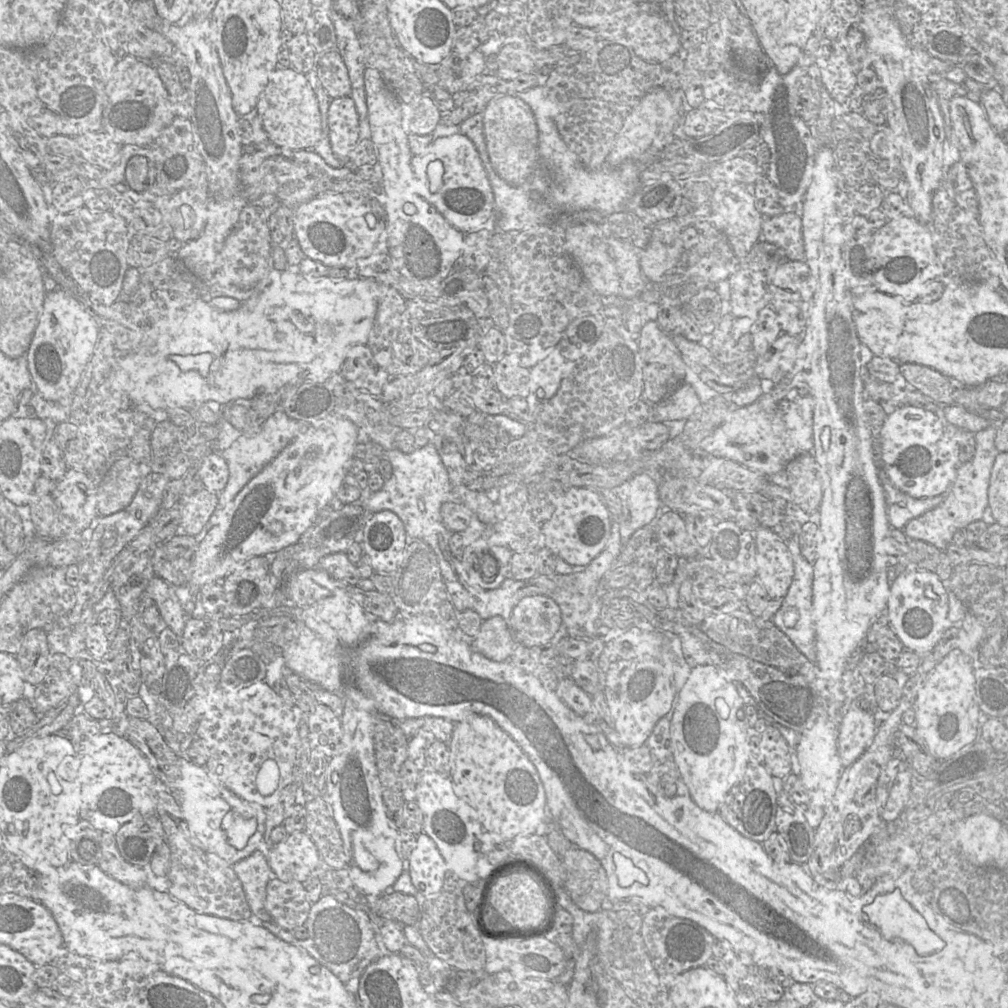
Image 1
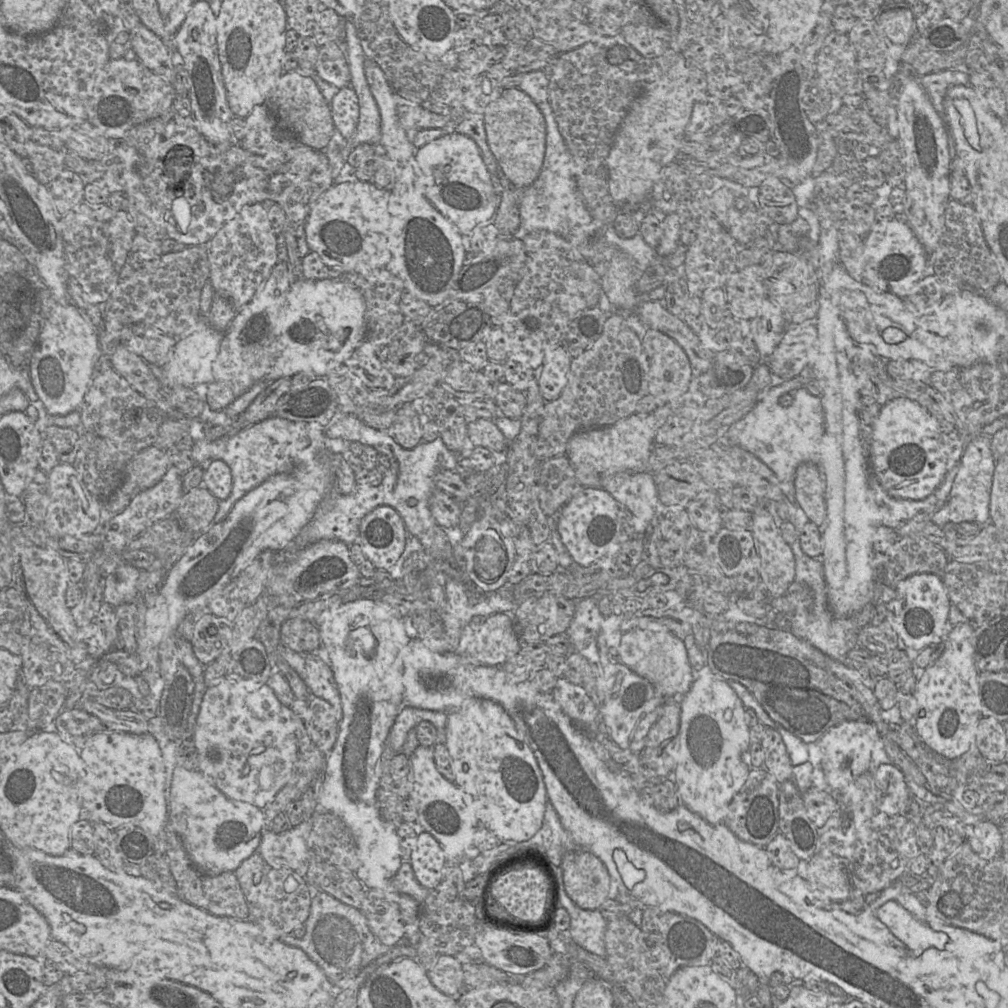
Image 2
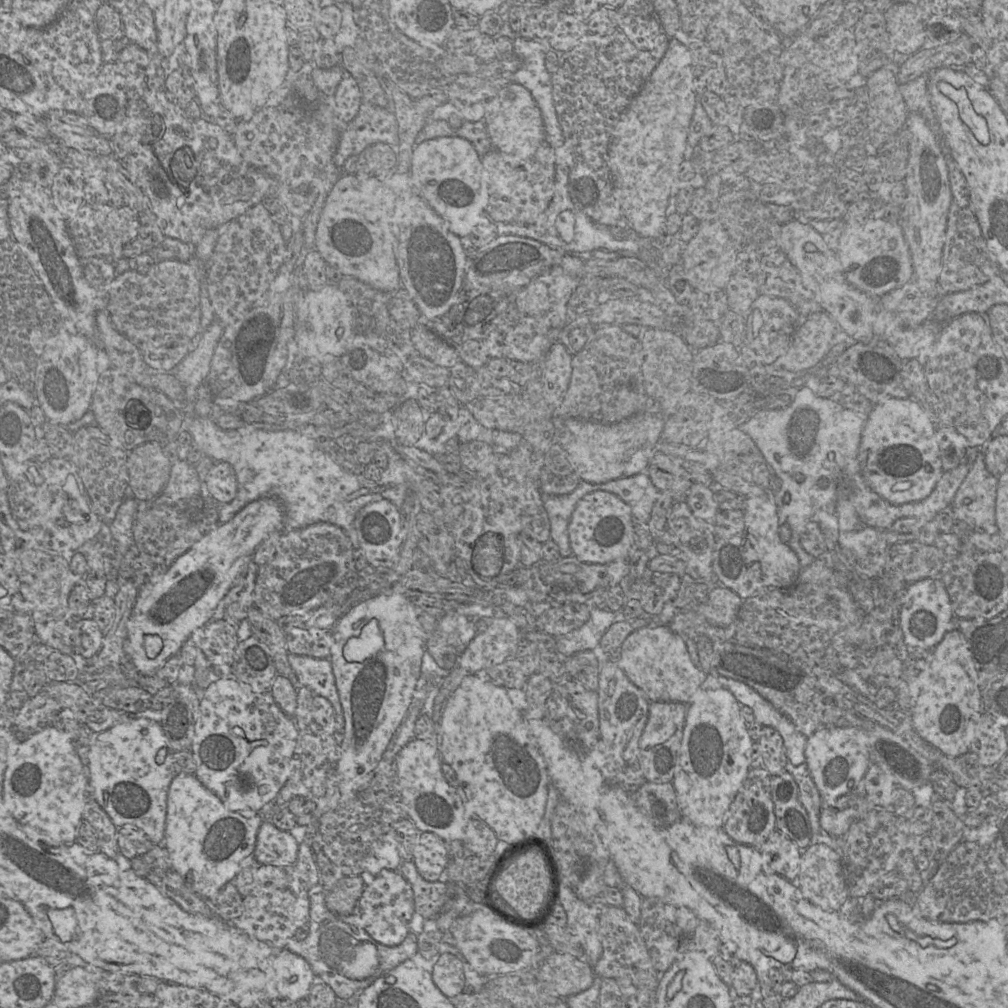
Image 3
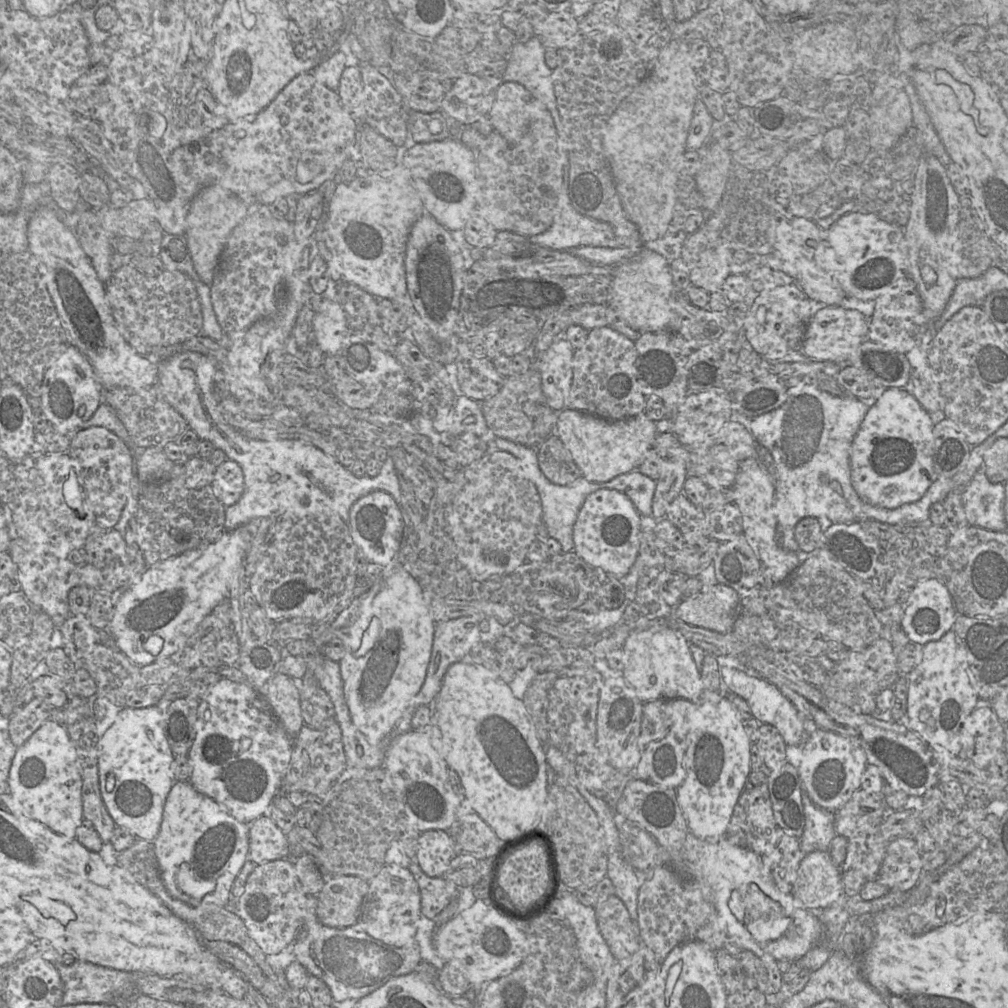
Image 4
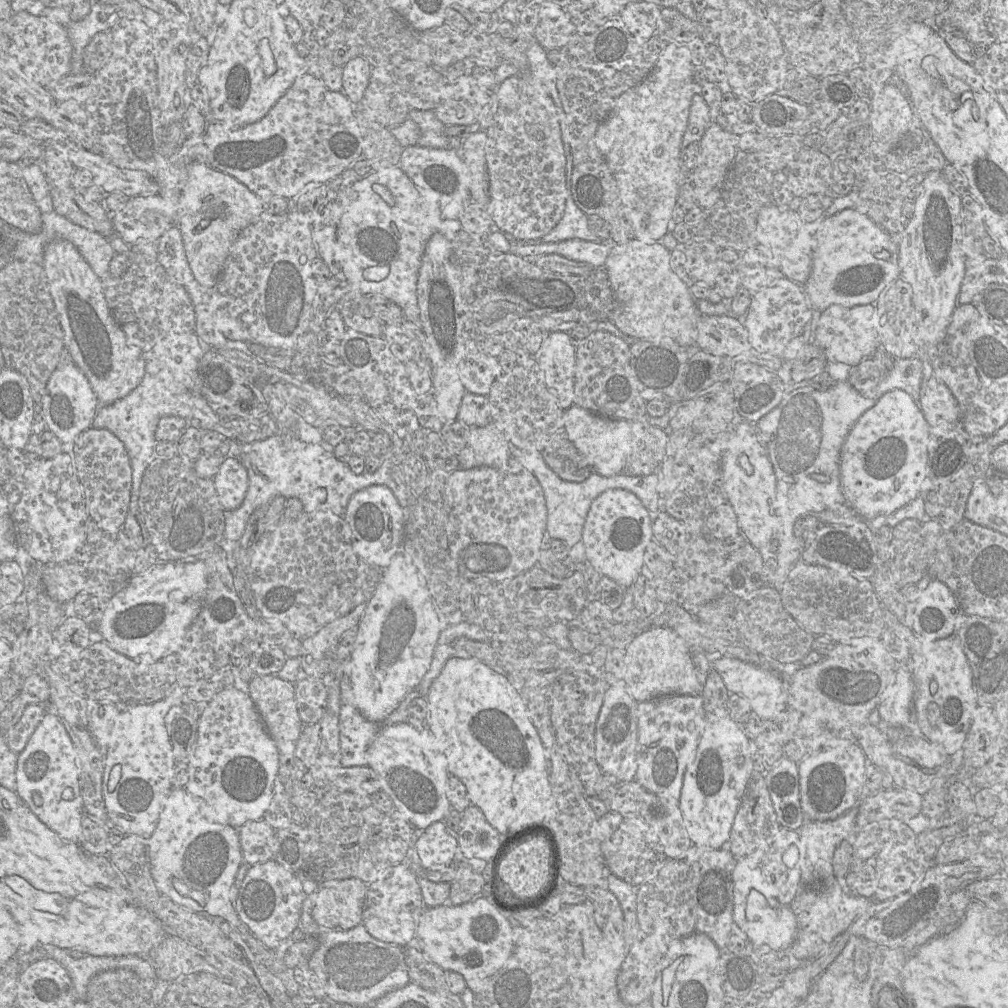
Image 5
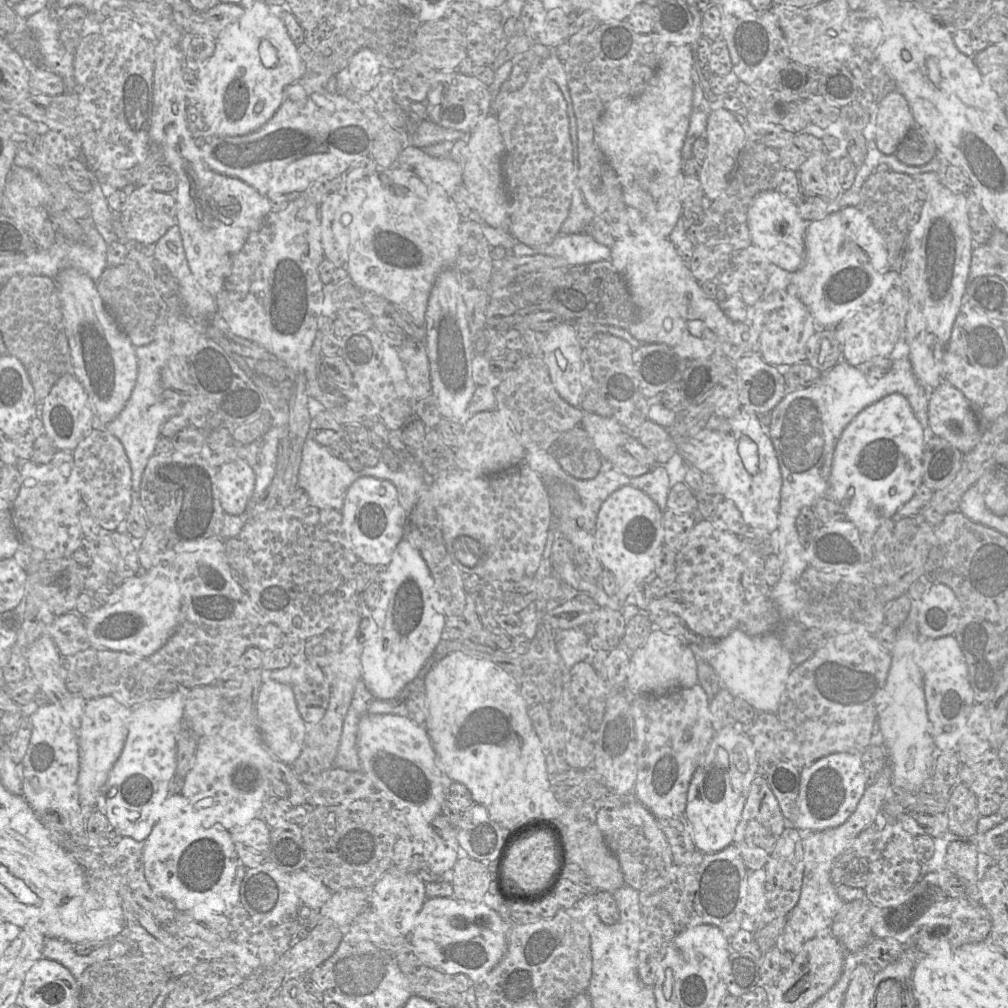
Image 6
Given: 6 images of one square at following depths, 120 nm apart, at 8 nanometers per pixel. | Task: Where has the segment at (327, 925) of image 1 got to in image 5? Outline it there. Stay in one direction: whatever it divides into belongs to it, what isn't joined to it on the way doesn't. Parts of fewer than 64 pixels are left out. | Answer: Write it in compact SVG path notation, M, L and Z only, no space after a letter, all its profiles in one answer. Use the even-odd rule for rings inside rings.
M312 897L304 900L299 928L305 937L318 940L318 947L309 958L308 967L322 981L327 997L335 1002L367 1007L410 982L404 947L377 940L363 924L348 930L322 928L312 917Z

